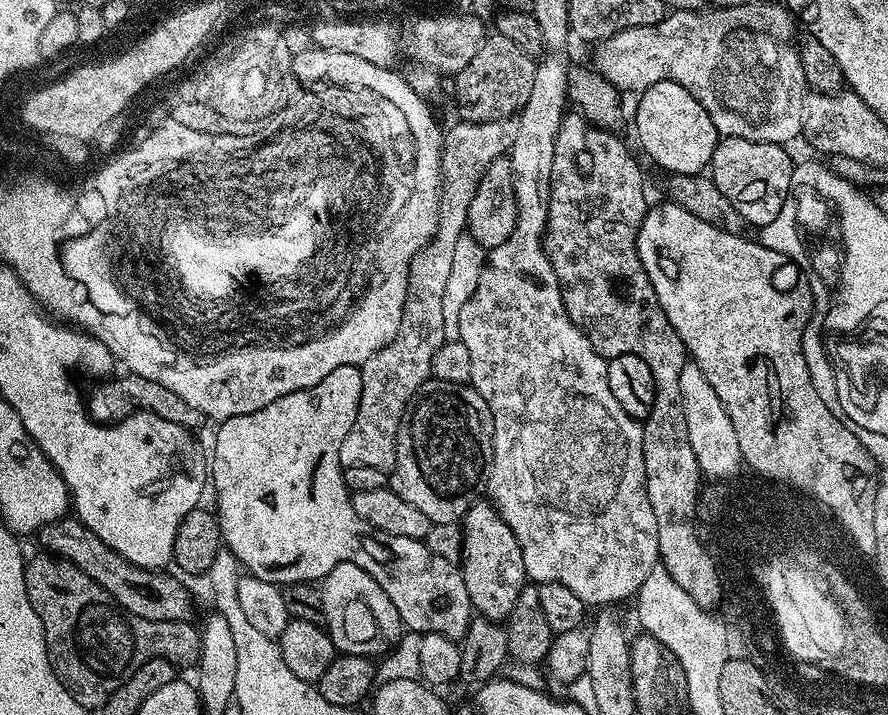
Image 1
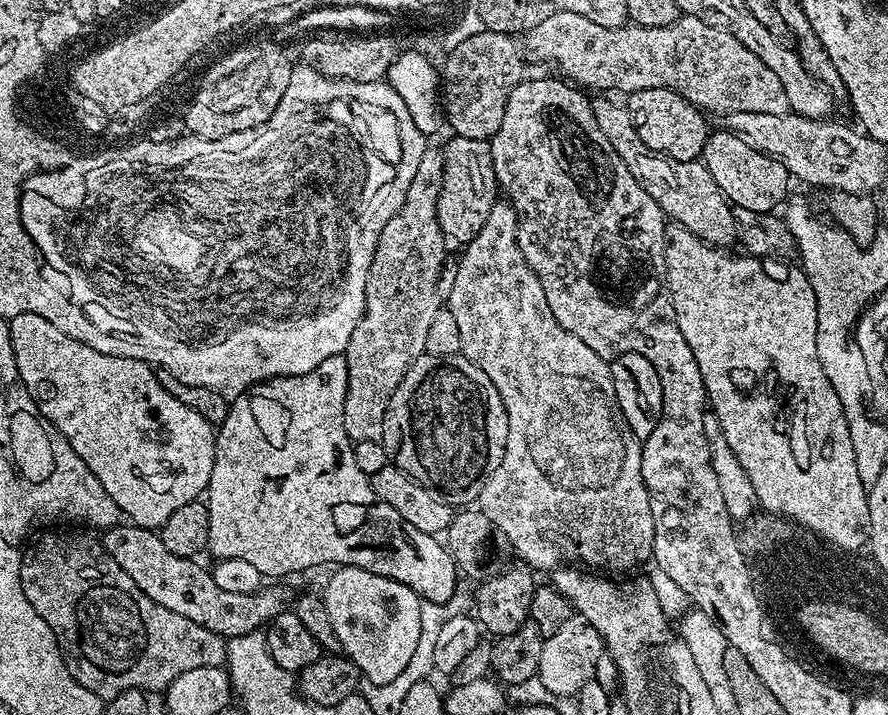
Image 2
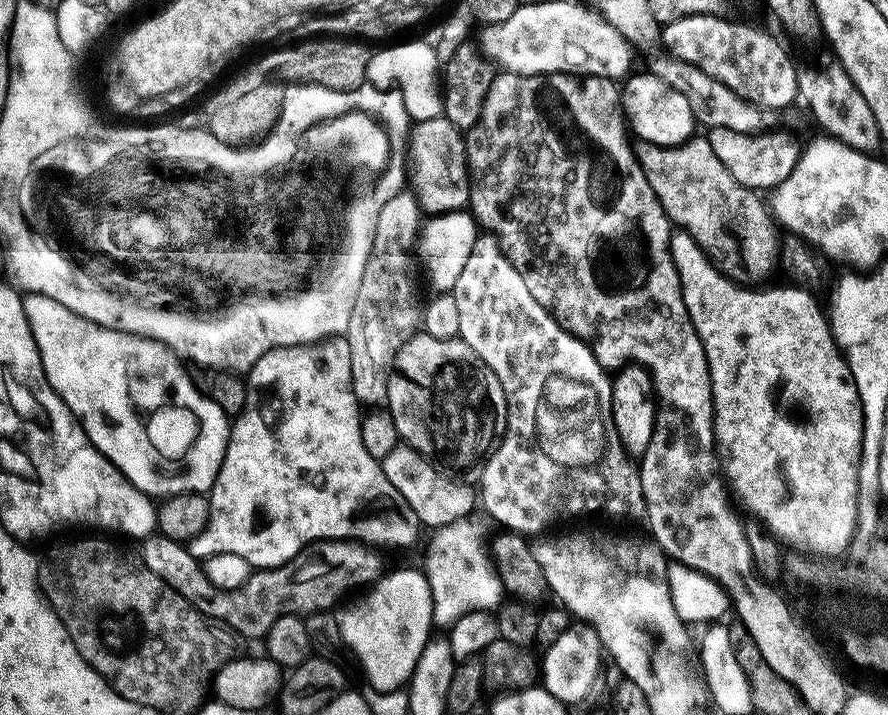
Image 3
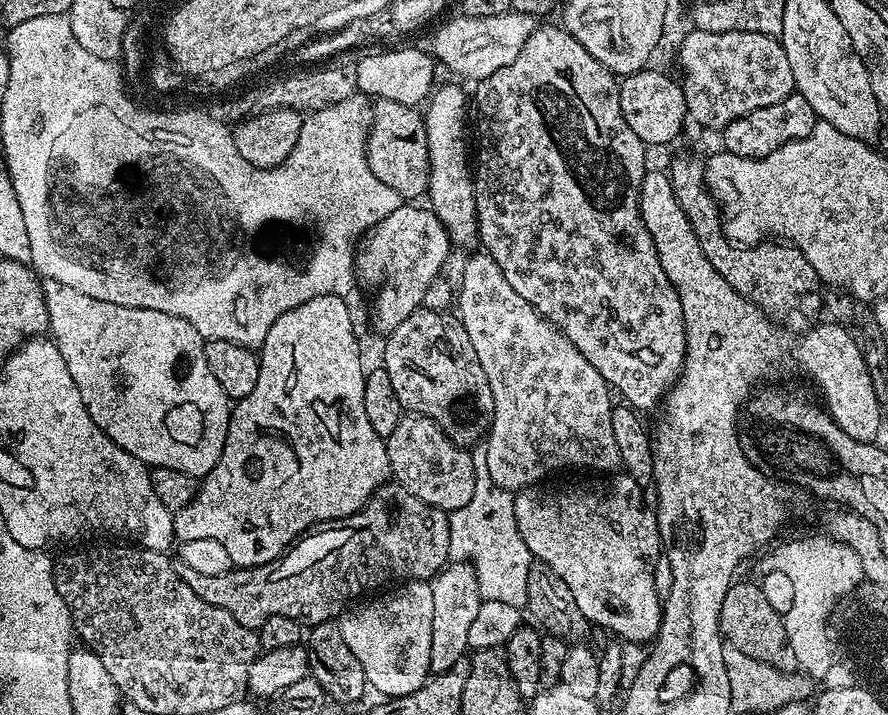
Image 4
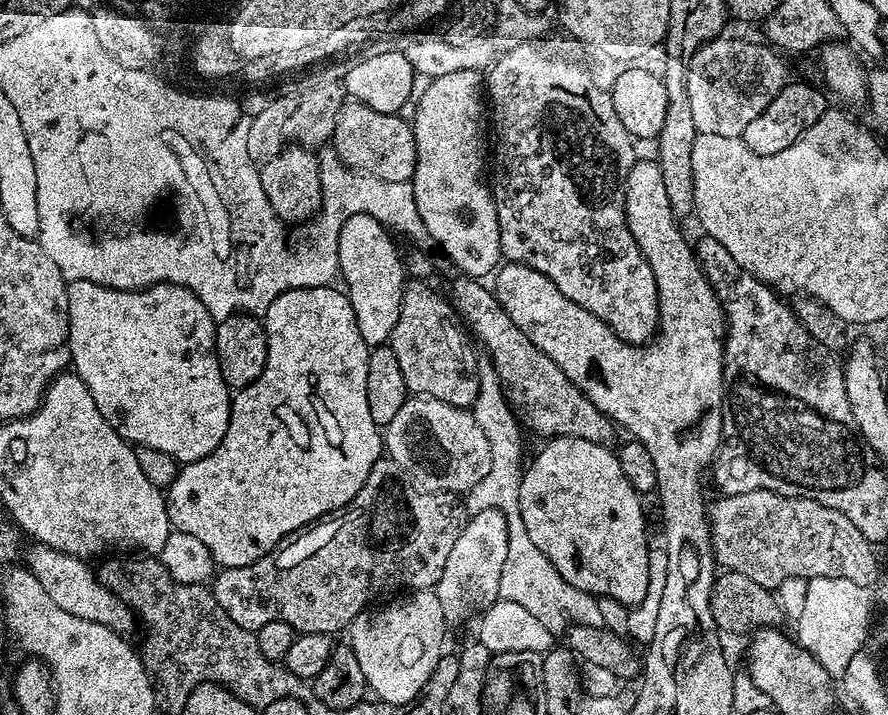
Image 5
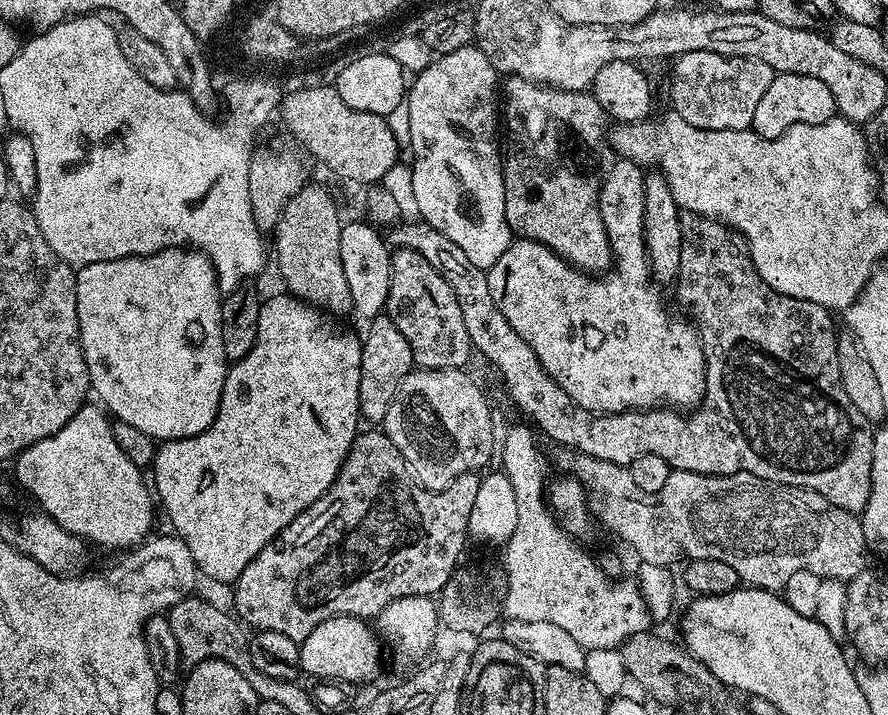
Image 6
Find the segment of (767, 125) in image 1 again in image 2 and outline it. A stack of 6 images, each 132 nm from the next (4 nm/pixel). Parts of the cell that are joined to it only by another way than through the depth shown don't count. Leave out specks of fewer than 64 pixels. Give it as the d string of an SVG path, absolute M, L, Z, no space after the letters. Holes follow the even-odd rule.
M559 10L553 11L552 14L553 16L538 21L532 29L529 27L523 33L523 36L525 35L524 44L522 40L523 51L529 61L541 60L542 63L548 64L551 60L556 60L557 66L565 72L561 73L569 81L585 89L609 88L612 92L631 94L647 88L674 88L680 95L687 96L697 105L713 104L716 108L724 108L725 113L782 114L789 111L788 91L782 86L778 74L774 74L774 71L762 62L762 58L751 52L734 34L708 26L696 17L681 15L672 25L661 28L637 26L607 28L590 22L589 18L584 18L581 14Z

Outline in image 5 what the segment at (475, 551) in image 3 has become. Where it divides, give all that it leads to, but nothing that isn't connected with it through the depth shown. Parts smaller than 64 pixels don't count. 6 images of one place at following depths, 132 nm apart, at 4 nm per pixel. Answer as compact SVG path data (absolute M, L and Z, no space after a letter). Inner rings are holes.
M522 522L516 524L516 528L508 529L508 549L506 550L506 562L502 566L502 578L500 579L500 596L510 602L518 602L518 606L530 610L546 630L554 634L567 633L573 624L599 625L599 602L597 597L590 592L580 592L575 586L560 576L558 570L546 558L546 554L539 552L520 552L524 544L524 532L526 526L520 528Z

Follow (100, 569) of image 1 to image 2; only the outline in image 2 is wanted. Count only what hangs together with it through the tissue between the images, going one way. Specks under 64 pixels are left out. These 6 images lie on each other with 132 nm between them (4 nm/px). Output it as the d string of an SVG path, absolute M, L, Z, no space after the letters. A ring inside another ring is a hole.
M135 526L124 527L110 528L103 533L104 551L134 578L134 582L146 595L168 610L174 610L176 614L198 622L198 626L206 626L225 638L245 636L261 631L271 624L275 616L289 607L288 596L280 588L262 586L257 592L250 594L234 594L230 590L222 590L222 586L214 582L211 571L196 564L200 562L186 556L170 554L159 531Z

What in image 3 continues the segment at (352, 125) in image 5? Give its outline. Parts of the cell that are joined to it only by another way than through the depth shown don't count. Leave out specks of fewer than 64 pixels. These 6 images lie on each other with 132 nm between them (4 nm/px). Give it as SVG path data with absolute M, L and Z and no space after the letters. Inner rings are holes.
M440 123L435 125L437 126L436 140L432 140L430 133L420 129L423 127L416 126L412 132L413 140L408 144L408 180L412 183L410 188L416 197L416 203L428 214L439 214L445 211L447 204L444 203L448 200L448 182L452 187L460 189L460 192L465 191L470 182L465 139L458 135L457 129L451 124ZM444 144L449 144L448 150Z

